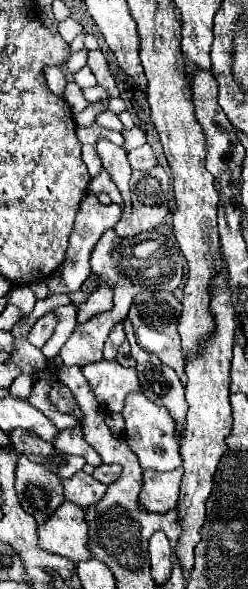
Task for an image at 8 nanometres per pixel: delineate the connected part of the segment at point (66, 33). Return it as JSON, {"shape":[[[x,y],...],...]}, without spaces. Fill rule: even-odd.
{"shape":[[[68,18],[68,20],[64,20],[64,22],[58,24],[58,32],[60,32],[60,36],[70,44],[78,34],[82,34],[82,26],[80,26],[76,20]]]}

